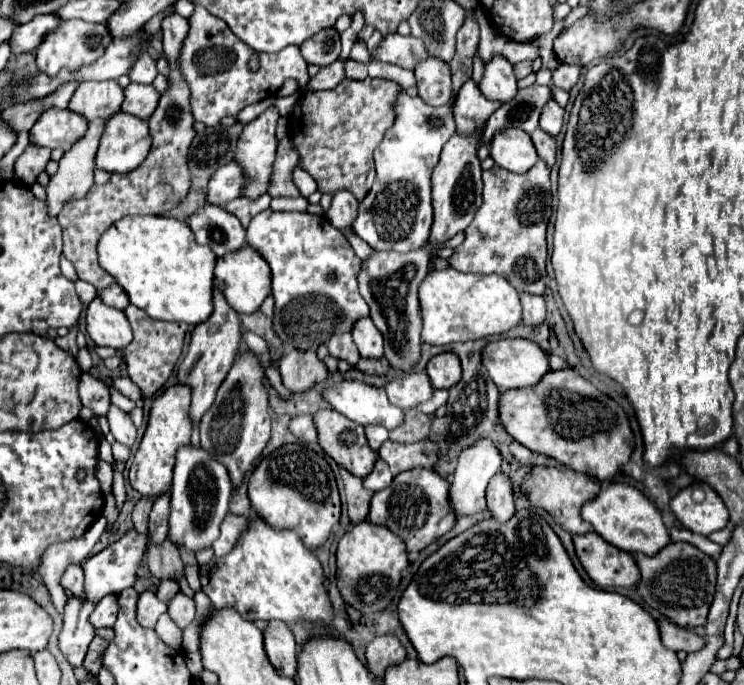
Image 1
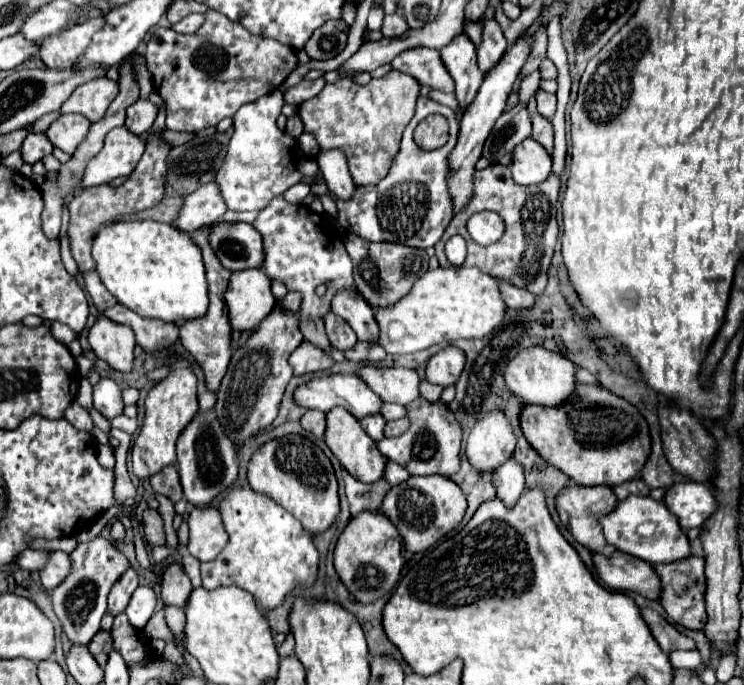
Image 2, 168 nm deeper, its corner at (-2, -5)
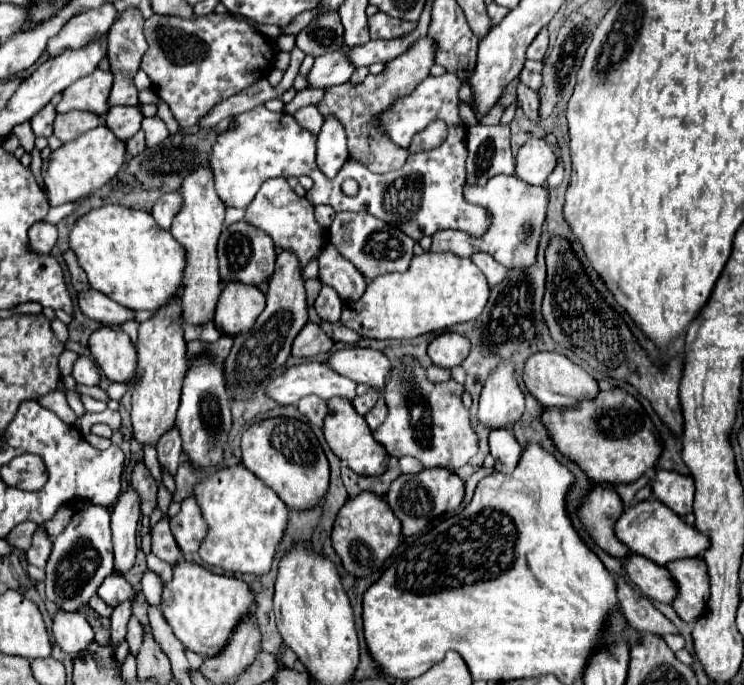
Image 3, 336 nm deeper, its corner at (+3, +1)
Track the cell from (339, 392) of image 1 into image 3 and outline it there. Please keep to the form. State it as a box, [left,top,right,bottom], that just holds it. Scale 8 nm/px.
[265,361,357,405]

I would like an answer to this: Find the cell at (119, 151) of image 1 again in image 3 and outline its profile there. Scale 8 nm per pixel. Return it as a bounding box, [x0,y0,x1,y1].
[41,125,125,207]

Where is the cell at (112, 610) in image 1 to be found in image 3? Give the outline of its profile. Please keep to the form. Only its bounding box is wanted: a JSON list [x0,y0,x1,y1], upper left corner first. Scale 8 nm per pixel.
[111,487,141,573]

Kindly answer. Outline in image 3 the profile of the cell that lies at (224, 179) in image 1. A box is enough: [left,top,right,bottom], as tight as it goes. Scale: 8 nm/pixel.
[151,191,183,229]

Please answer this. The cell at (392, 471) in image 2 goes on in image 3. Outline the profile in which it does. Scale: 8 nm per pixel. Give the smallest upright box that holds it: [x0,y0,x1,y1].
[399,457,425,473]

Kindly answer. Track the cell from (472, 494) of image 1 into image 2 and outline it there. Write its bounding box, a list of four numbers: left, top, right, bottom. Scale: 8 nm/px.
[466,411,516,477]

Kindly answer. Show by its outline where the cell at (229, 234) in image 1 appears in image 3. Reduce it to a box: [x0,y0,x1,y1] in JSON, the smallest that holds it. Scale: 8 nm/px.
[217,221,275,287]

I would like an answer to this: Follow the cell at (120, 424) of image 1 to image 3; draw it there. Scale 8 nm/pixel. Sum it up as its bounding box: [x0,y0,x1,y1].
[73,357,101,385]

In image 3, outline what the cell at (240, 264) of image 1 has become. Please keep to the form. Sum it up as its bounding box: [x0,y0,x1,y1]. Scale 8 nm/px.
[213,285,265,335]

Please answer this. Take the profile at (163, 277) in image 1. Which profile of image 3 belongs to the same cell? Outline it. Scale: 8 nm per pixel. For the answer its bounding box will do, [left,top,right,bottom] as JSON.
[69,205,183,311]

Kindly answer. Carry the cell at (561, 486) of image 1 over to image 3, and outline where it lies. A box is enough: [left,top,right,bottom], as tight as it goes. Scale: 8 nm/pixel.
[581,485,629,559]

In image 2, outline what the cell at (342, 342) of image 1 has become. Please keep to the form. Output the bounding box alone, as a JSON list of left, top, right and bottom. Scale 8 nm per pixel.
[324,313,358,351]

